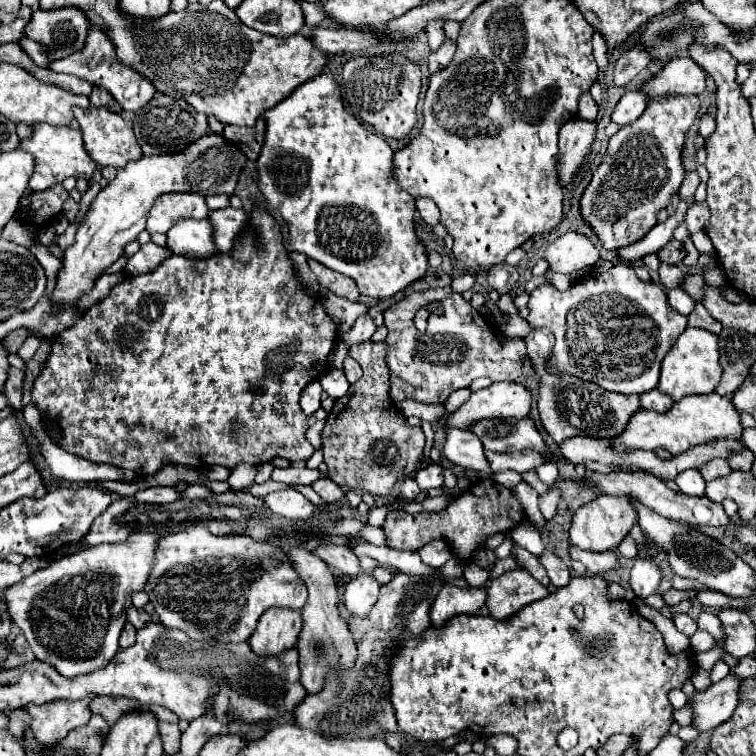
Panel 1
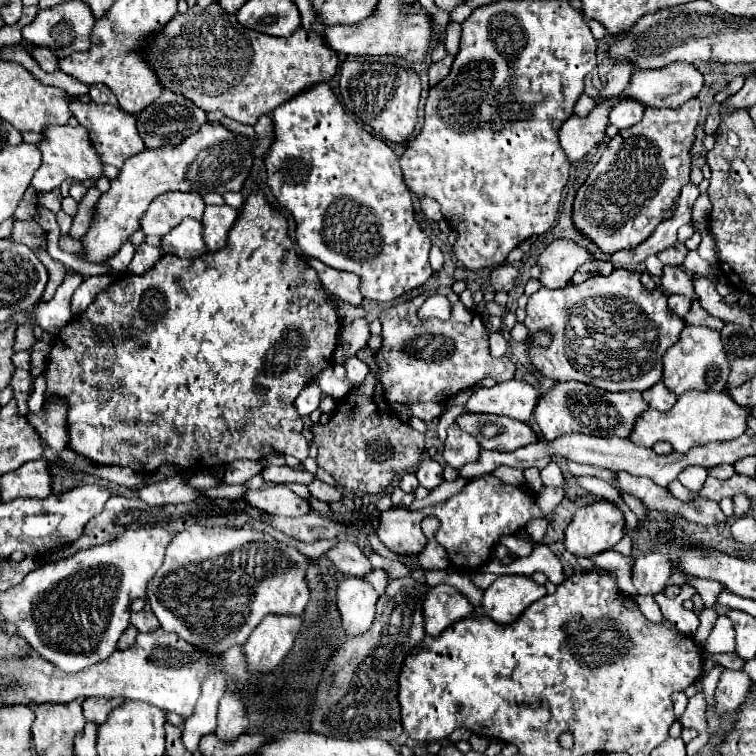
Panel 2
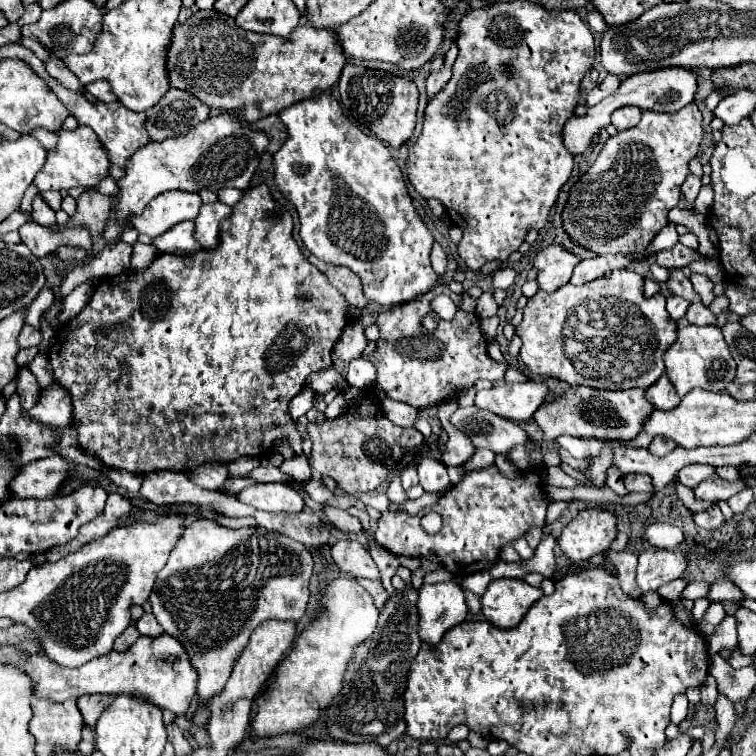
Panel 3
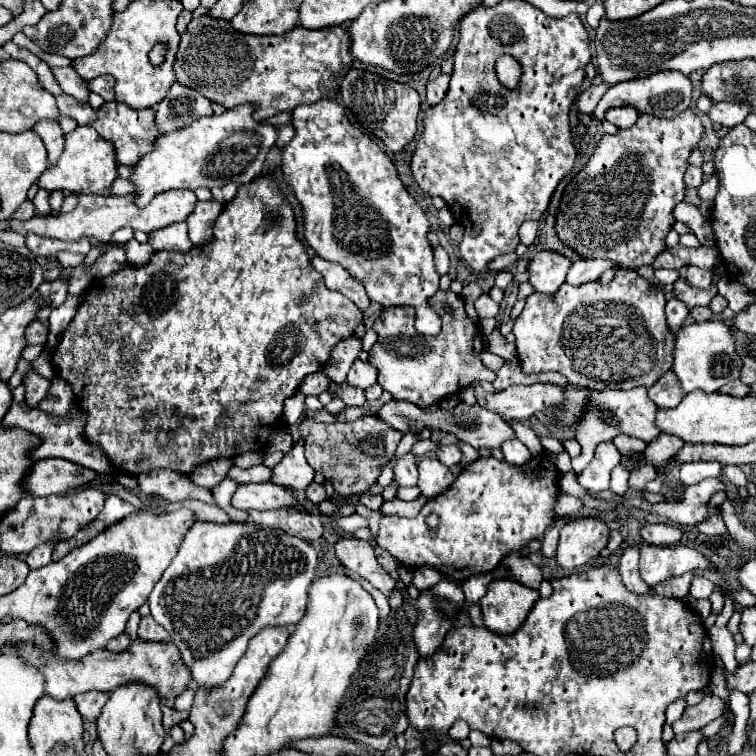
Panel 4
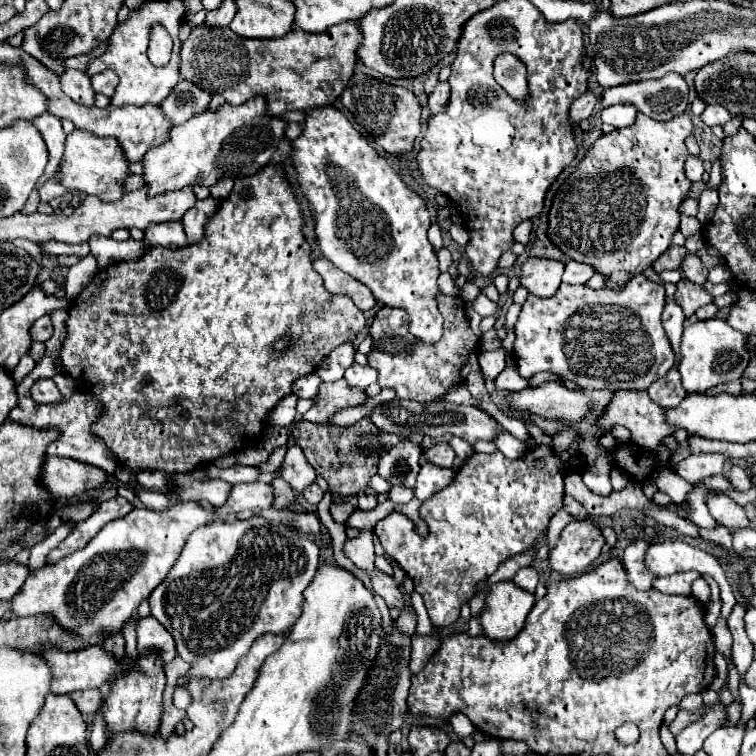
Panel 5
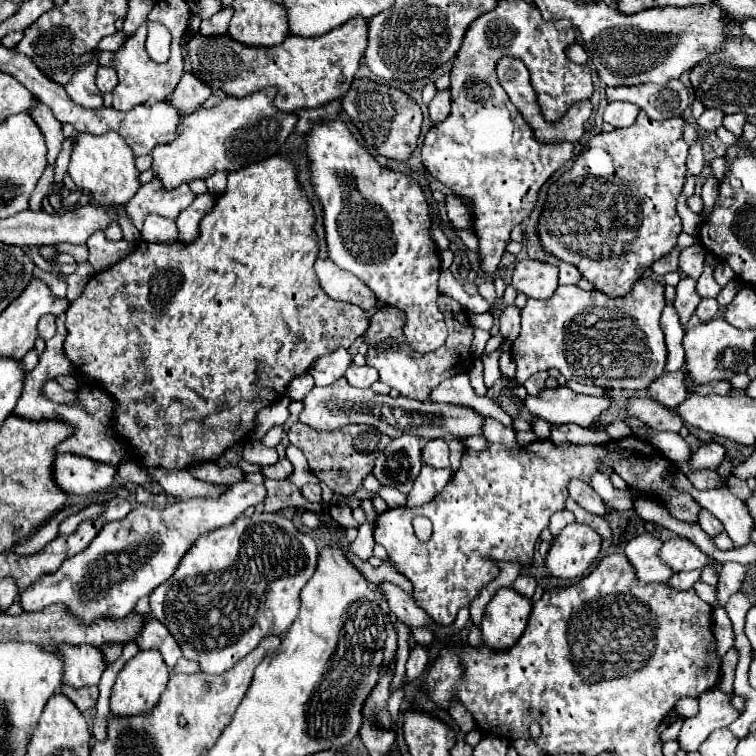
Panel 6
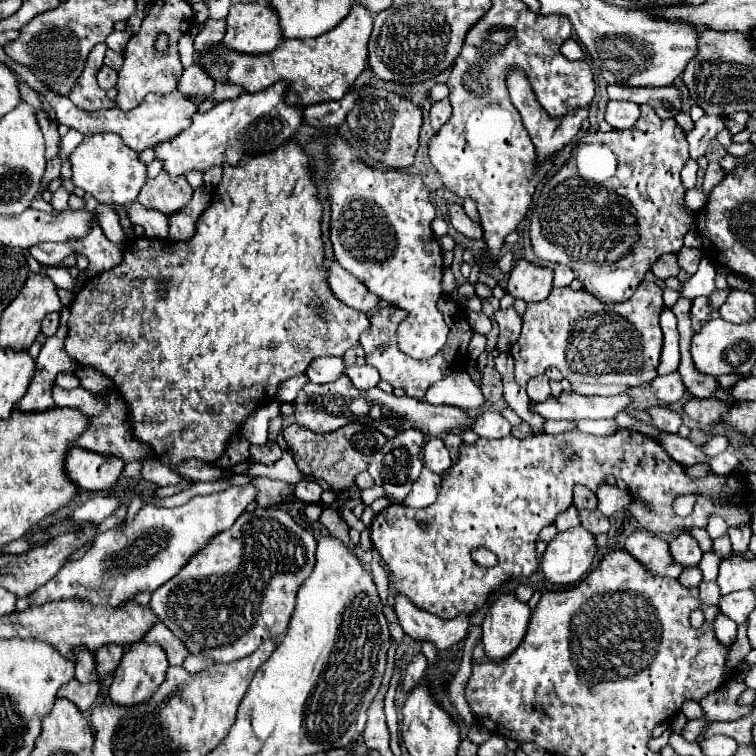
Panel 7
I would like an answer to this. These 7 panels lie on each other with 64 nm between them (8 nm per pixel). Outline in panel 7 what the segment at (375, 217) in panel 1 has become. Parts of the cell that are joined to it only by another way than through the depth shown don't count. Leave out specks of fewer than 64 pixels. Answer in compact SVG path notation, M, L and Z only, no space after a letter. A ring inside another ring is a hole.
M338 132L326 136L326 156L330 160L326 184L334 258L344 270L354 274L372 294L408 312L406 322L400 324L396 334L398 346L404 354L416 360L426 360L434 356L446 344L448 326L436 306L442 294L442 248L438 240L432 238L430 222L436 218L436 210L430 204L430 194L424 182L418 176L412 176L408 170L378 170L368 166L348 144L348 140Z

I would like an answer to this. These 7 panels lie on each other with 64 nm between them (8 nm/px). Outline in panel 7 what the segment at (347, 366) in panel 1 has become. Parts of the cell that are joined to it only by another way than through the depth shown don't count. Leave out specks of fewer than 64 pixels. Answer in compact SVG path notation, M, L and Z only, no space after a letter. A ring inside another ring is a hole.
M350 366L350 368L346 368L346 376L352 380L352 384L356 386L356 388L360 388L360 390L370 390L370 388L374 388L376 384L378 384L378 380L380 380L380 376L378 376L378 372L376 372L376 368L372 368L372 366Z

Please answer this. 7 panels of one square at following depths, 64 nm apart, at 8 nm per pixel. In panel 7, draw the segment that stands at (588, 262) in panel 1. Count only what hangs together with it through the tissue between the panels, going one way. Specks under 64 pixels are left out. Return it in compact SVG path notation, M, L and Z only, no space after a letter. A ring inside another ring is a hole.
M520 258L514 270L510 272L506 292L514 298L522 298L524 302L540 302L546 300L546 296L552 292L552 280L552 268L542 268L528 262L526 258Z

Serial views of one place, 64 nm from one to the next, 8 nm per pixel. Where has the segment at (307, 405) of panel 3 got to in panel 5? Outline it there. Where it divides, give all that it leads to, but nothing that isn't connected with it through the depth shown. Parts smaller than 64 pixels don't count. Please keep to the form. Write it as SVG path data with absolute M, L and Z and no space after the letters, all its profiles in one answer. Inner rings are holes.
M292 394L292 396L286 396L282 400L282 404L276 406L276 412L270 416L270 424L272 426L286 426L290 428L296 420L296 402L298 402L298 396Z

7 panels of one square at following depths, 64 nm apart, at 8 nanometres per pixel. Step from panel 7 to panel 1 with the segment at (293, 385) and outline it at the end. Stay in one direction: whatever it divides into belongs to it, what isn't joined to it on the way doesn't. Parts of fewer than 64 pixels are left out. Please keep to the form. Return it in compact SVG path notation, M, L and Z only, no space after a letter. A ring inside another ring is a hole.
M326 370L322 376L320 376L320 382L322 382L322 388L324 388L324 392L330 396L330 398L334 398L334 400L338 400L340 396L344 396L346 392L348 392L348 380L346 380L346 376L342 374L342 372L338 372L338 370Z

